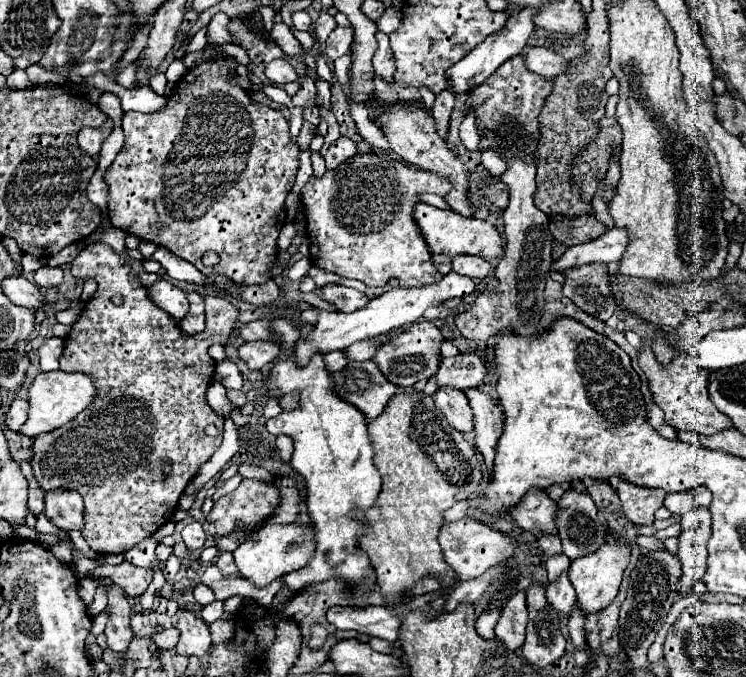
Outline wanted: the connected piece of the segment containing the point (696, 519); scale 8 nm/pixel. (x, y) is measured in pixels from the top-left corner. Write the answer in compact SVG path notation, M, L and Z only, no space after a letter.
M691 510L685 518L681 518L681 528L683 532L679 536L677 556L681 560L683 576L679 580L679 596L685 598L707 572L707 540L711 538L709 510Z

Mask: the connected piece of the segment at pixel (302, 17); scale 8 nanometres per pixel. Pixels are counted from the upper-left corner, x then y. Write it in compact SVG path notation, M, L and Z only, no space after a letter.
M298 11L292 15L294 27L300 31L310 31L313 21L306 11Z

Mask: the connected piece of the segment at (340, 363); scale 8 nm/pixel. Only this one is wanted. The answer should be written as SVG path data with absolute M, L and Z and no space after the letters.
M337 350L337 352L333 352L333 354L327 354L327 356L323 358L323 362L325 362L325 370L329 370L329 372L337 372L337 370L345 368L345 364L347 364L349 360L347 360L345 352Z

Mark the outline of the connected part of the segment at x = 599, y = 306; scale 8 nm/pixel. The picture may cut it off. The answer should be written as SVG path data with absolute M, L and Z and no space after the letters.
M595 262L585 266L573 266L563 270L561 274L565 276L563 294L571 302L575 302L583 312L589 312L601 322L607 322L613 316L617 302L609 288L611 284L609 264Z

